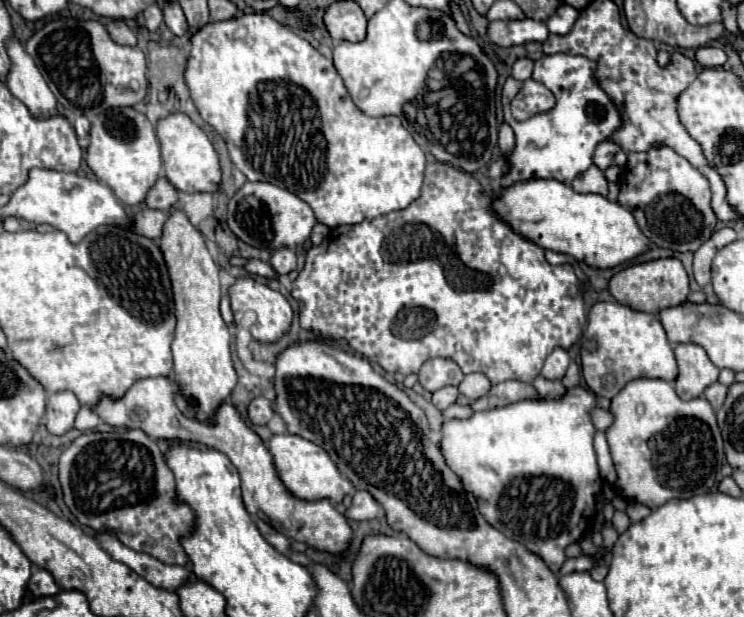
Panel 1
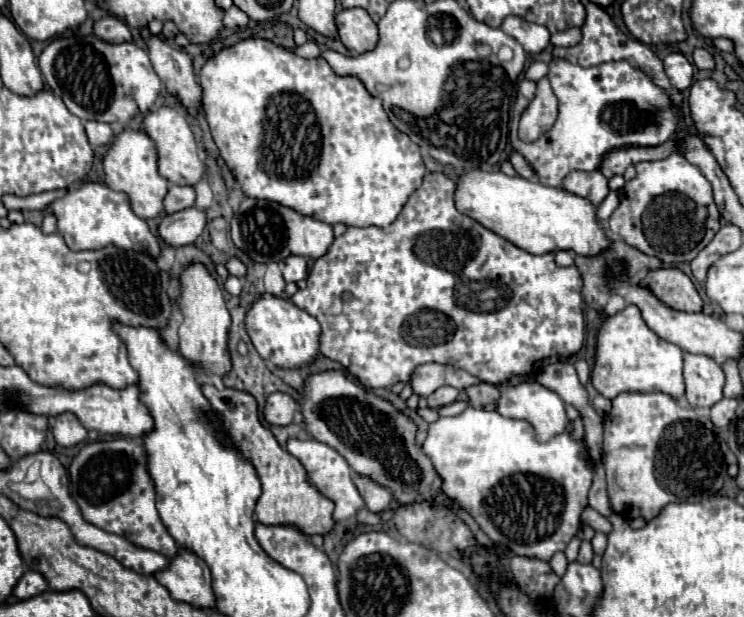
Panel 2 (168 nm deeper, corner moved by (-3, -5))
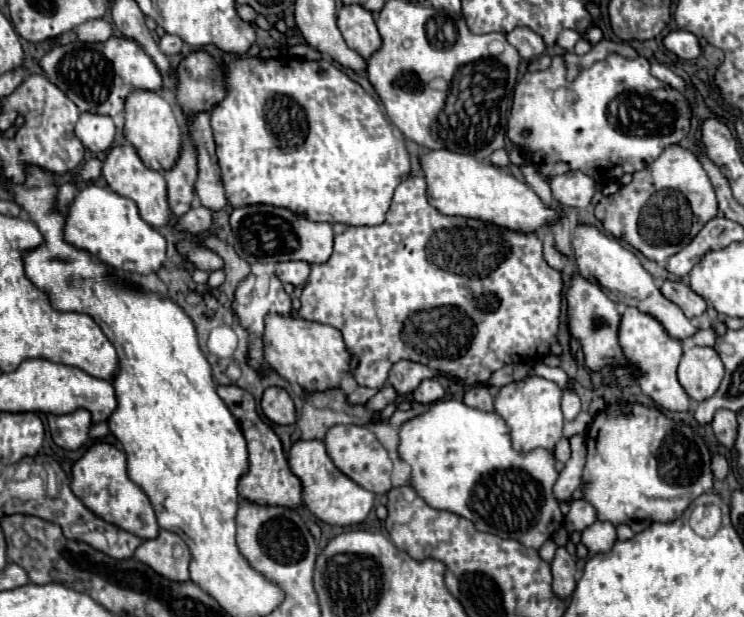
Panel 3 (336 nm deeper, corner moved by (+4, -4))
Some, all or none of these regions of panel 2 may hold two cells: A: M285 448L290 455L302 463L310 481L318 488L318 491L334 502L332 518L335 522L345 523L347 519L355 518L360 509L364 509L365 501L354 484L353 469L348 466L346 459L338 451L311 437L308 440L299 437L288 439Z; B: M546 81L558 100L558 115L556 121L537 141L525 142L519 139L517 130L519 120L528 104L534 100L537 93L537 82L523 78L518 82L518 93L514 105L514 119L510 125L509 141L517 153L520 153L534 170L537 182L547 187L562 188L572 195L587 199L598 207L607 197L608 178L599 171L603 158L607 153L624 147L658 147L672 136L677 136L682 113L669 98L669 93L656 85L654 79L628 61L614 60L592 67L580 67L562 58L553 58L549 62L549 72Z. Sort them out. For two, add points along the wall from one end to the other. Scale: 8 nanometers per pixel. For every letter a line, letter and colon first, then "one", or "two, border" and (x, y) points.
A: one
B: two, border (598, 170), (572, 170), (561, 181), (561, 187)

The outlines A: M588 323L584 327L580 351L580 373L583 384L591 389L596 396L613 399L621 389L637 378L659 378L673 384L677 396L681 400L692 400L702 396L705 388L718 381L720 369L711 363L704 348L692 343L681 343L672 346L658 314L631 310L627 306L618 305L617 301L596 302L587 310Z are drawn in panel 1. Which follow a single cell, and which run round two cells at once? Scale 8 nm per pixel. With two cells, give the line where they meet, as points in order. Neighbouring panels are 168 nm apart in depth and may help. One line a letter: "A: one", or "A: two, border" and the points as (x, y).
A: two, border (673, 346), (677, 372), (672, 382)

